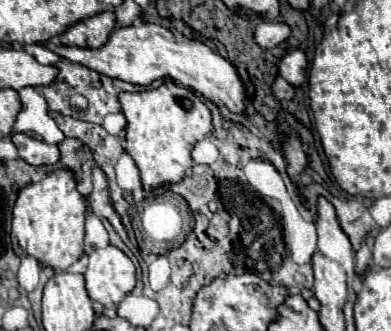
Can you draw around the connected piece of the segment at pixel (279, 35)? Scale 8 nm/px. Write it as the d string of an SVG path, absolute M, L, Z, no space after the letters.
M260 23L254 31L254 37L256 37L256 43L264 49L276 47L278 43L290 37L290 27L284 23Z

